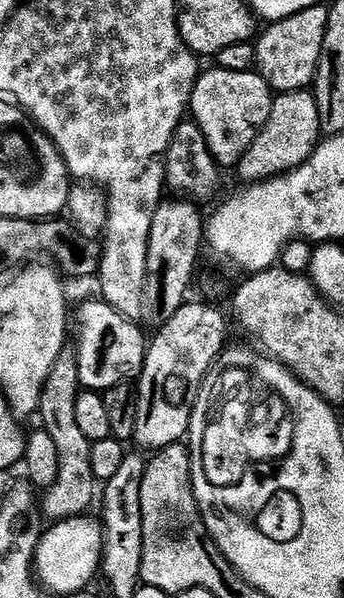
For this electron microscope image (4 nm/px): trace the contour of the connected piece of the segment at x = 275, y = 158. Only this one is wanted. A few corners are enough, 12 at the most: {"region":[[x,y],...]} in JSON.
{"region":[[309,89],[281,91],[237,164],[243,183],[299,170],[322,137]]}

